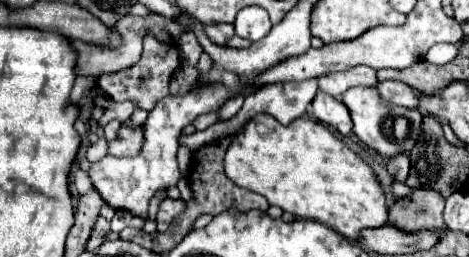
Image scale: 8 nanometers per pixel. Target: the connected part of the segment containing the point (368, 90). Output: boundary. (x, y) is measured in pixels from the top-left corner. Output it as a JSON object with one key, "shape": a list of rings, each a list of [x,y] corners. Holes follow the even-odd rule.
{"shape":[[[354,87],[348,89],[342,95],[342,103],[346,103],[352,121],[354,121],[354,133],[358,135],[358,139],[362,143],[366,143],[370,149],[376,149],[382,157],[394,157],[396,153],[408,153],[414,145],[416,139],[420,135],[420,127],[422,127],[422,115],[416,109],[406,109],[406,107],[398,107],[398,105],[390,105],[388,101],[382,101],[378,97],[376,87]],[[398,117],[406,117],[408,121],[408,133],[404,137],[396,137],[394,135],[394,121]]]}

